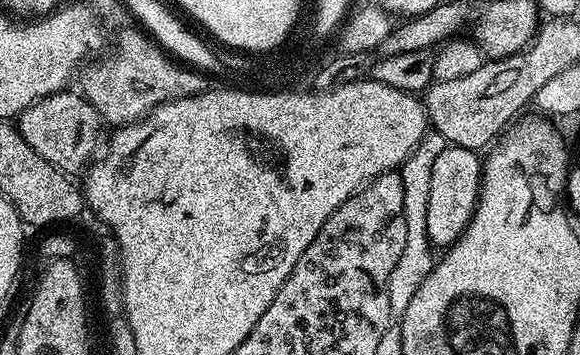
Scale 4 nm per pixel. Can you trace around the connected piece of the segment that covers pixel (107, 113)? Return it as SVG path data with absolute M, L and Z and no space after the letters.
M124 29L118 36L114 52L99 55L80 72L81 95L96 106L100 118L110 126L135 124L164 102L199 96L208 88L207 77L201 71L171 58L145 31L137 31Z

